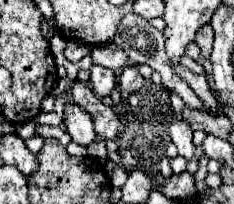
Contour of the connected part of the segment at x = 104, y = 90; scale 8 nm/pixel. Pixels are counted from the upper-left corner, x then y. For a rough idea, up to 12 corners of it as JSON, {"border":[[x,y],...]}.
{"border":[[91,66],[91,88],[109,96],[115,88],[115,72]]}

